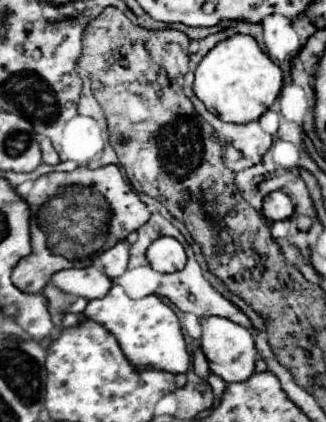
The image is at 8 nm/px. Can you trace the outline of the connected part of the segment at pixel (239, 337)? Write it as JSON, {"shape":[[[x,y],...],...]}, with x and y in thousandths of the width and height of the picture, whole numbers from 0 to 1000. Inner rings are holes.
{"shape":[[[635,746],[635,751],[610,756],[610,765],[623,775],[610,818],[641,855],[641,874],[702,908],[758,903],[782,884],[782,855],[788,855],[788,832],[782,832],[770,789],[752,775],[715,765],[690,751],[672,751],[672,746]]]}

